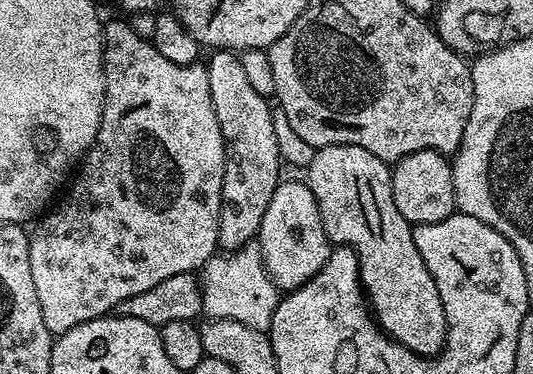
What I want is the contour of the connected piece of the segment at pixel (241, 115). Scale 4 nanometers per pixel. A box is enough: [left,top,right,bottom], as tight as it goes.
[205,49,284,251]

